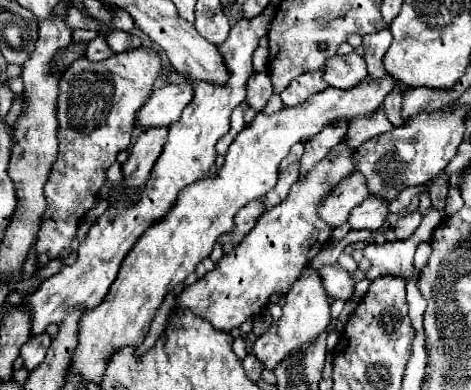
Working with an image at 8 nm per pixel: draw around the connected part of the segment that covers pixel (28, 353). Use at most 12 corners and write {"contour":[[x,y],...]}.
{"contour":[[46,332],[30,336],[20,350],[24,368],[42,364],[52,340]]}

